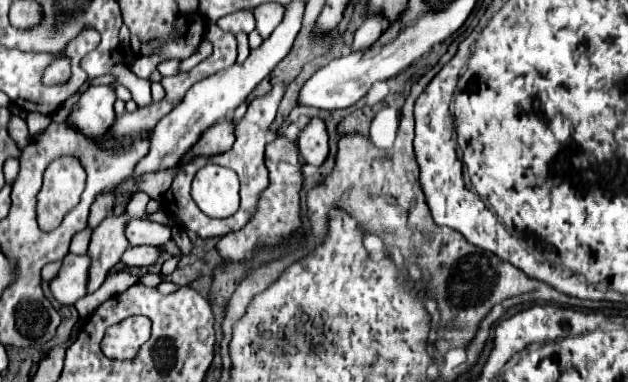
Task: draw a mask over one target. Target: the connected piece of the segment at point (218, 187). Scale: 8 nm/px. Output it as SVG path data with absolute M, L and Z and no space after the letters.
M207 163L192 181L191 196L209 217L229 217L239 211L239 179L235 171Z

